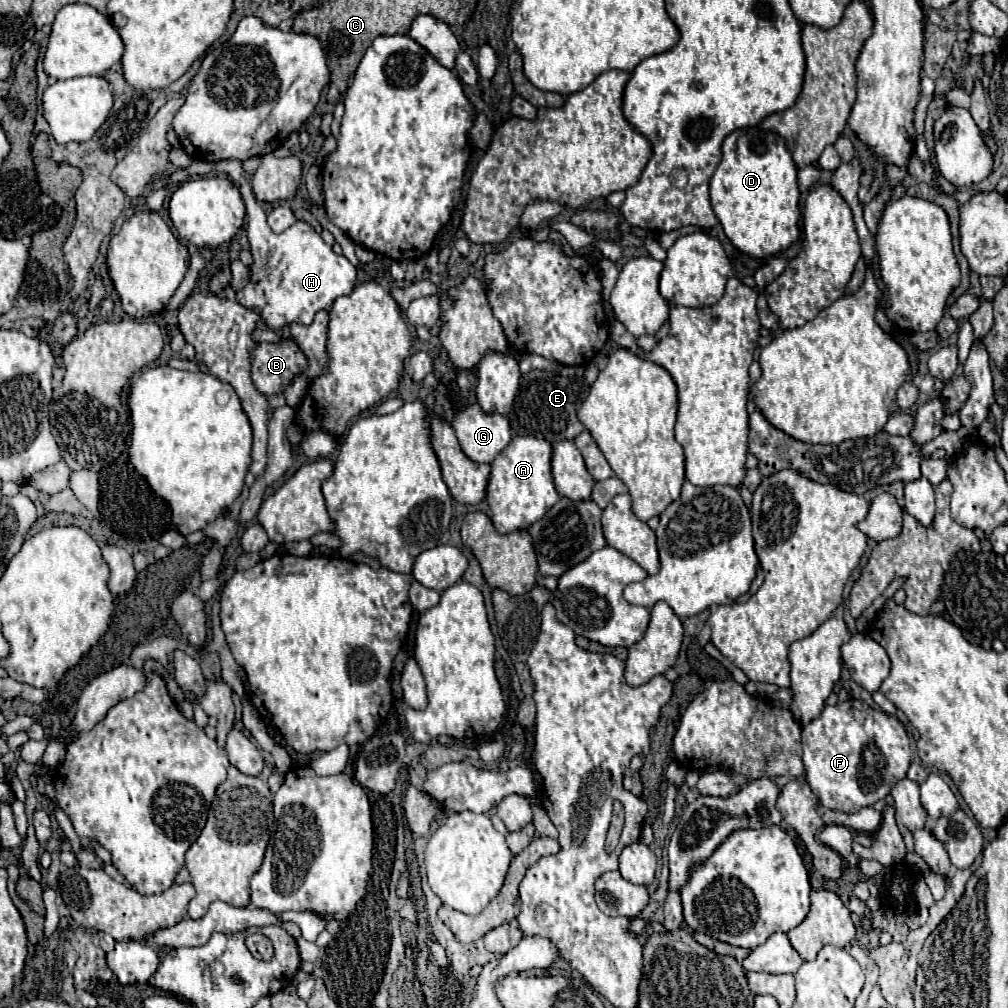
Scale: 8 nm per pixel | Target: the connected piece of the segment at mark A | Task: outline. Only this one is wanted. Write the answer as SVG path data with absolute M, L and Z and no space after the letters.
M534 436L512 438L510 444L494 458L486 486L486 502L490 506L490 520L496 532L510 534L514 530L530 528L560 500L550 474L550 458L552 444Z

